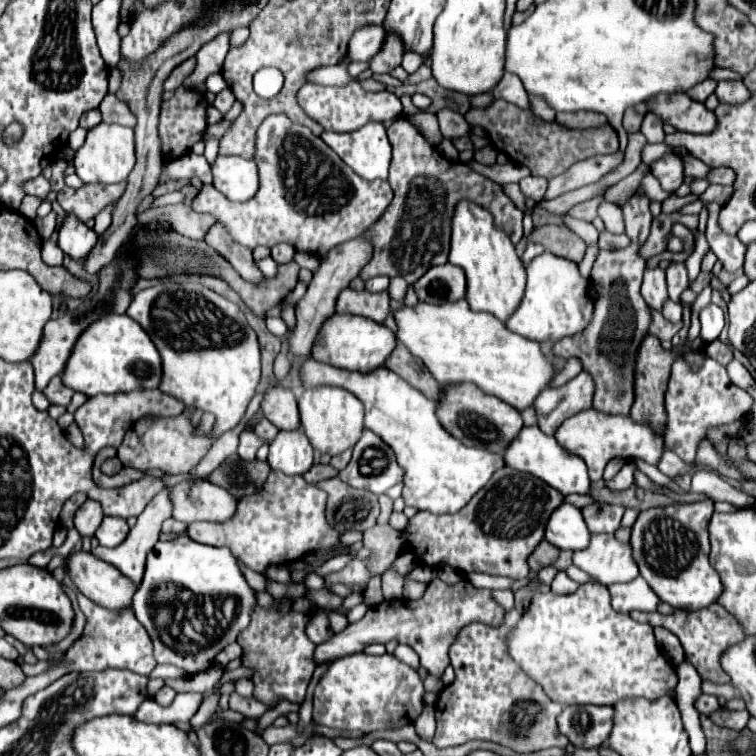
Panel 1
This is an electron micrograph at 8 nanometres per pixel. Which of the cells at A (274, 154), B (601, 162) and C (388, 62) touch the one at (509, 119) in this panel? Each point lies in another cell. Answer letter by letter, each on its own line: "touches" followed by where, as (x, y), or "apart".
A: apart
B: touches (581, 160)
C: apart

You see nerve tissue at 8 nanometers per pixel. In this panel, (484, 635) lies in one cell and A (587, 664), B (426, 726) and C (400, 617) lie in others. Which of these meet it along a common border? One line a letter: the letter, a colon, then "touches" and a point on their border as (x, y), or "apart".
A: touches (525, 671)
B: touches (435, 723)
C: touches (471, 624)

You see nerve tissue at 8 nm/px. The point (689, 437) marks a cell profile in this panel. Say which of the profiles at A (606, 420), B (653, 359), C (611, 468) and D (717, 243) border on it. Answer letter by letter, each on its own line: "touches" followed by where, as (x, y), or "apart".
A: touches (663, 439)
B: touches (665, 393)
C: apart
D: apart

